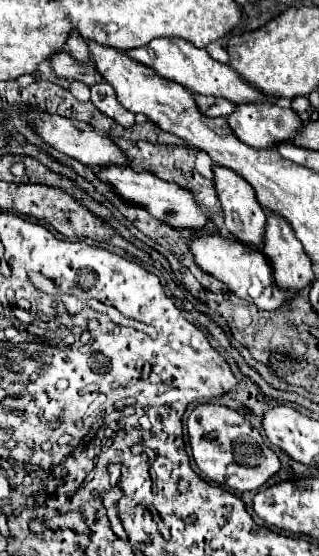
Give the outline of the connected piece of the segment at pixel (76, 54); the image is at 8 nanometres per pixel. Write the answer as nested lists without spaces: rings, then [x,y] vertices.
[[[71,30],[69,38],[67,38],[67,44],[65,44],[65,50],[71,54],[71,58],[75,58],[77,62],[81,64],[87,64],[91,58],[89,58],[89,48],[87,48],[87,42],[83,36],[79,36],[77,30]]]

